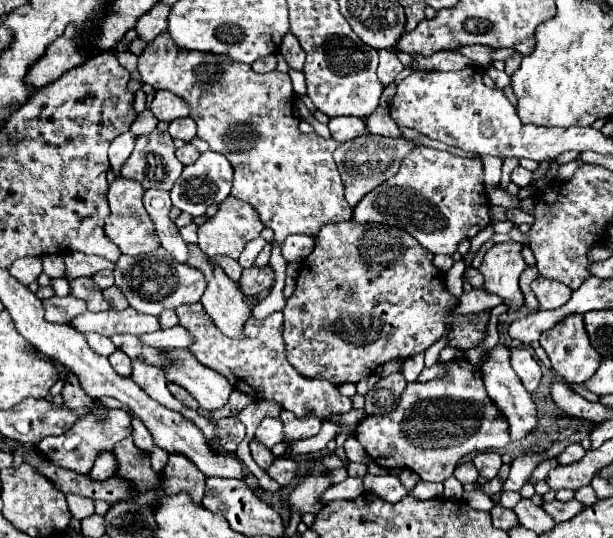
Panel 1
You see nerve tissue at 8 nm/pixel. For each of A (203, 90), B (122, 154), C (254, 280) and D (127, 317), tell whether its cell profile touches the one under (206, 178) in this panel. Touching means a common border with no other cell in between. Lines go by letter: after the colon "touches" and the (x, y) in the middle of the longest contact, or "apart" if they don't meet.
A: touches (230, 164)
B: apart
C: apart
D: apart

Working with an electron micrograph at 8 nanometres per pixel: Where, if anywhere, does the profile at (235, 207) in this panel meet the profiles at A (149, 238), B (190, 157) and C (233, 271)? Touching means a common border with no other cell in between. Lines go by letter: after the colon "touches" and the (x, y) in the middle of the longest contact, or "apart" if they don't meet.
A: apart
B: apart
C: touches (223, 255)

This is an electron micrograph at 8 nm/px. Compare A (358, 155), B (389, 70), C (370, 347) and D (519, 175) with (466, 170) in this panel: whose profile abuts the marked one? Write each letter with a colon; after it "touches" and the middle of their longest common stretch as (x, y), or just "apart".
A: touches (385, 180)
B: apart
C: touches (398, 228)
D: apart

